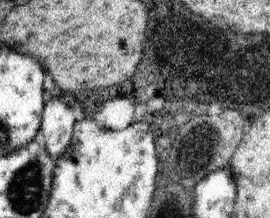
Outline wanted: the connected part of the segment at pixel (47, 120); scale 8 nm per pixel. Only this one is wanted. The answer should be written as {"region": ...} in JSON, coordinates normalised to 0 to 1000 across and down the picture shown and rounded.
{"region":[[[196,445],[170,468],[144,606],[174,693],[204,720],[204,743],[233,716],[270,633],[278,555],[263,491],[233,472],[219,445]]]}

